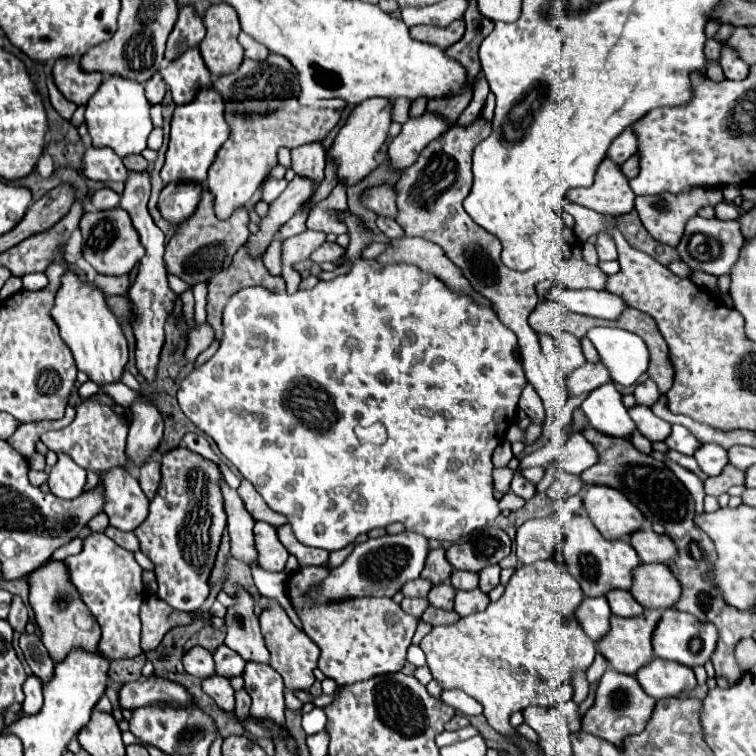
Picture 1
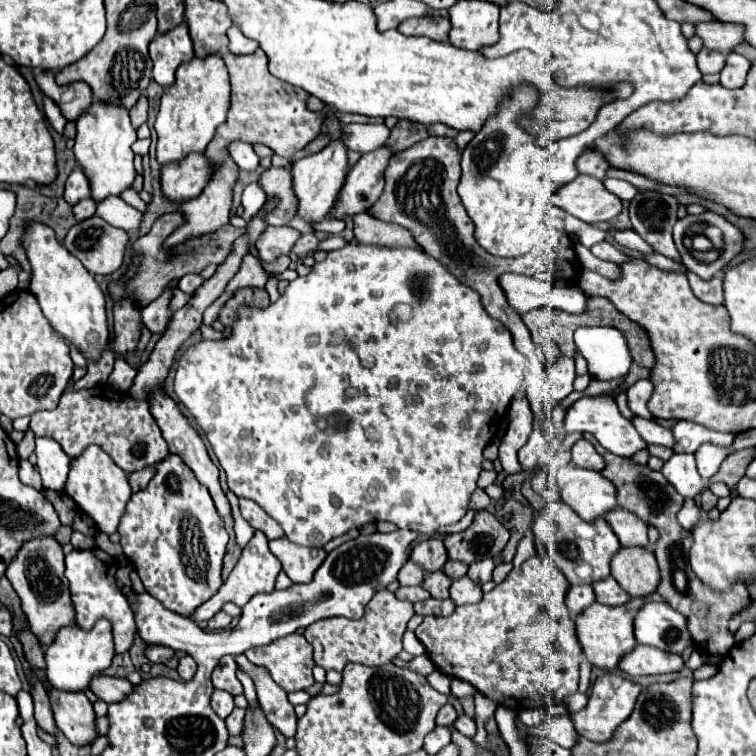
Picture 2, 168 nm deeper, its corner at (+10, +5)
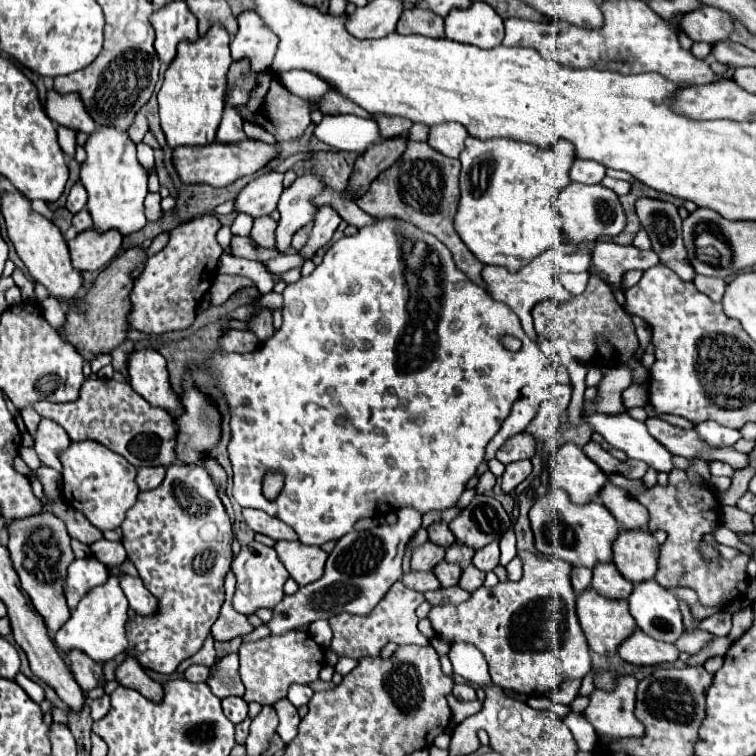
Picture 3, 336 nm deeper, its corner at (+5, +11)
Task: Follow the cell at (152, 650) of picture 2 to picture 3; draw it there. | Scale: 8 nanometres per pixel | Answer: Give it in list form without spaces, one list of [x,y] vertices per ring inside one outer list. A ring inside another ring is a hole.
[[[177,461],[167,467],[167,475],[159,487],[141,491],[137,495],[137,501],[127,511],[121,529],[123,529],[123,547],[127,551],[127,559],[133,561],[145,587],[159,599],[159,611],[153,617],[149,619],[135,617],[133,621],[127,623],[127,633],[129,633],[127,651],[133,649],[143,667],[169,675],[177,669],[177,665],[183,659],[189,659],[201,649],[207,633],[211,631],[211,625],[219,615],[219,609],[225,601],[223,579],[233,559],[231,553],[233,527],[209,473],[201,465],[183,465]]]

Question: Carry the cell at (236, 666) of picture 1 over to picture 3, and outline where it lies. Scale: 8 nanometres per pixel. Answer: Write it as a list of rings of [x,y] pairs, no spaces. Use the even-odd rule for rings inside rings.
[[[229,653],[215,667],[211,667],[211,675],[209,675],[207,683],[219,699],[229,697],[229,695],[243,697],[245,689],[243,689],[241,677],[239,677],[239,655]]]

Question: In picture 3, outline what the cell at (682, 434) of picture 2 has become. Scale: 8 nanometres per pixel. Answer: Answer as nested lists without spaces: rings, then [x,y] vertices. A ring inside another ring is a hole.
[[[715,421],[697,423],[697,425],[693,425],[693,429],[711,447],[727,447],[727,445],[733,445],[737,439],[741,439],[741,433],[737,429],[723,427],[719,423],[715,423]]]

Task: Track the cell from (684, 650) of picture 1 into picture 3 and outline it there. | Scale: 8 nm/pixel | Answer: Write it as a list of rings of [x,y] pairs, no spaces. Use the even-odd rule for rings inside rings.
[[[655,579],[635,585],[629,595],[629,611],[637,627],[657,641],[675,643],[685,631],[675,595]]]

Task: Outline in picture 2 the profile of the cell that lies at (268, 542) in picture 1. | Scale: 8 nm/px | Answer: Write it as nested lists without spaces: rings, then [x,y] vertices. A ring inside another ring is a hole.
[[[256,531],[256,535],[250,539],[250,543],[244,547],[236,567],[232,569],[232,573],[228,575],[226,583],[222,585],[222,591],[218,591],[218,595],[214,595],[210,601],[206,601],[202,607],[196,609],[196,613],[190,617],[192,621],[200,623],[200,621],[208,621],[210,617],[214,617],[220,607],[224,603],[236,603],[238,607],[244,607],[248,603],[248,599],[252,599],[252,595],[258,595],[258,593],[272,593],[274,591],[274,585],[276,585],[276,577],[280,573],[280,561],[276,557],[270,555],[270,549],[268,549],[268,539]]]

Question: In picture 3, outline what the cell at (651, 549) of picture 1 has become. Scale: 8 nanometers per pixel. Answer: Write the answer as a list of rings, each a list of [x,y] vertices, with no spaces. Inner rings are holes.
[[[609,485],[609,489],[605,489],[605,493],[601,493],[599,499],[623,529],[627,531],[647,529],[649,525],[647,509],[639,501],[635,501],[625,489]]]

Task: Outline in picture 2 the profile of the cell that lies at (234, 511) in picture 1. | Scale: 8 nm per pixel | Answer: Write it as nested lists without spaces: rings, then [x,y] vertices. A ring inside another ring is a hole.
[[[156,387],[156,391],[152,391],[152,395],[148,397],[148,403],[150,403],[150,413],[152,417],[156,419],[156,423],[160,425],[160,431],[162,431],[162,437],[166,439],[168,447],[170,447],[170,453],[176,453],[184,459],[184,463],[194,471],[196,479],[208,487],[212,499],[214,499],[214,505],[218,509],[220,515],[228,515],[230,513],[230,503],[226,499],[226,495],[222,493],[222,487],[220,487],[220,481],[218,481],[218,467],[212,463],[208,451],[206,451],[206,445],[202,441],[202,437],[196,433],[196,429],[188,423],[188,417],[180,411],[180,407],[176,405],[174,399],[170,399],[162,387]]]

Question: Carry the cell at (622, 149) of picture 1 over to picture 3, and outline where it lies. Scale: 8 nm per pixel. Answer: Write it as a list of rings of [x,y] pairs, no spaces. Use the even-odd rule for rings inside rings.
[[[575,159],[573,167],[571,167],[571,171],[569,171],[569,177],[571,177],[571,181],[587,183],[587,185],[601,183],[601,179],[605,177],[605,167],[603,167],[601,163],[595,163],[595,161]]]

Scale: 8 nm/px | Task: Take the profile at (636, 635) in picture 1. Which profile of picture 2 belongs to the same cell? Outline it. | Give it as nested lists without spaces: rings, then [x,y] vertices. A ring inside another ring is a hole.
[[[632,599],[626,605],[618,605],[618,607],[592,603],[588,611],[582,611],[580,615],[576,615],[576,637],[578,637],[578,643],[582,645],[584,655],[592,665],[600,669],[616,669],[620,663],[620,657],[624,657],[628,651],[636,647],[634,615],[644,603],[646,599]]]

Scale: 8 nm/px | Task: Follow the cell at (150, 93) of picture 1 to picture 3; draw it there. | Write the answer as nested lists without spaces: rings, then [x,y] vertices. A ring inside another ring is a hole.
[[[139,111],[139,113],[135,115],[131,127],[127,129],[127,133],[129,133],[129,137],[131,137],[135,143],[139,143],[139,141],[143,141],[143,135],[147,133],[147,129],[149,129],[149,125],[147,125],[147,117]]]

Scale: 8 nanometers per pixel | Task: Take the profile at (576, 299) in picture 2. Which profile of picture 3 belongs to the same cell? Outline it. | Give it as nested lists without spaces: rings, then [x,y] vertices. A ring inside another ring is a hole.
[[[539,255],[537,259],[533,259],[529,265],[517,269],[517,271],[511,271],[509,269],[503,269],[499,265],[487,265],[483,269],[483,279],[487,283],[487,289],[491,293],[491,297],[495,301],[503,301],[505,305],[511,307],[511,311],[521,319],[521,325],[523,325],[523,331],[527,333],[529,338],[536,342],[537,334],[534,330],[533,319],[531,316],[531,309],[543,301],[543,299],[555,299],[555,301],[571,301],[575,295],[569,293],[567,289],[563,289],[557,281],[557,265],[545,265],[545,255]]]

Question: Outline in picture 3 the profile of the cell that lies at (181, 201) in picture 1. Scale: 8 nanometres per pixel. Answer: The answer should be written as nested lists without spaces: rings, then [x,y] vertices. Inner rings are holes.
[[[255,139],[241,141],[237,145],[223,145],[223,143],[213,143],[205,147],[177,147],[173,149],[173,167],[181,179],[181,183],[207,183],[213,187],[225,187],[237,181],[239,177],[253,175],[261,167],[267,165],[277,155],[275,145],[267,145]]]

